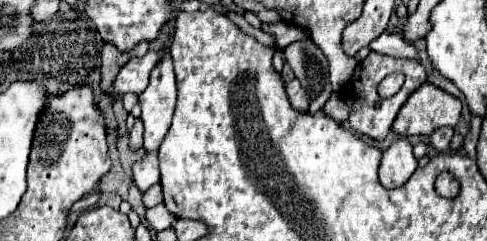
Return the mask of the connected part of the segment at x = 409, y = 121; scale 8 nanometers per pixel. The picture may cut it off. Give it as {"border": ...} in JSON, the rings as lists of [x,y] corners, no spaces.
{"border":[[[423,83],[403,105],[399,117],[393,121],[397,135],[431,135],[441,127],[455,127],[461,117],[461,101],[447,91]]]}

